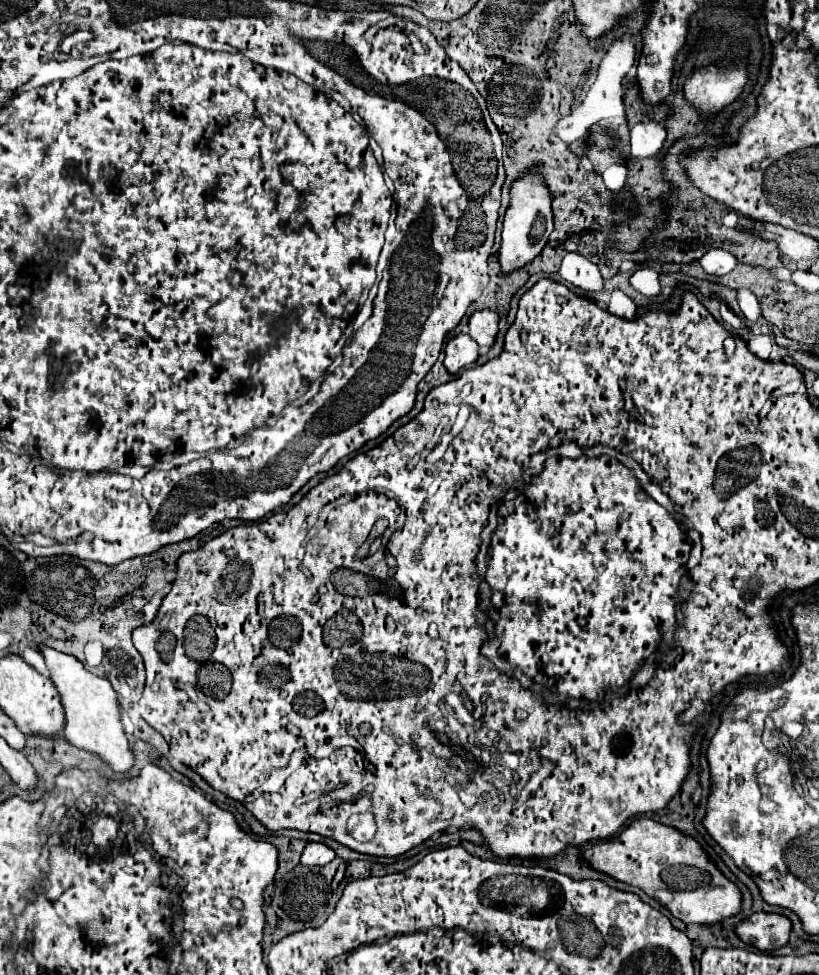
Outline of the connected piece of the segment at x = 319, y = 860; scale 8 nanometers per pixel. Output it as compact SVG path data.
M309 843L303 849L301 855L301 865L327 865L335 859L335 851L323 843Z

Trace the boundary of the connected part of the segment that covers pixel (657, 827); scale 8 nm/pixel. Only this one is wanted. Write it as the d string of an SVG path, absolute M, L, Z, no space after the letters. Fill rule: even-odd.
M647 817L635 819L617 839L591 845L585 857L597 871L659 899L673 917L685 923L715 923L735 917L743 909L741 889L717 869L695 837Z

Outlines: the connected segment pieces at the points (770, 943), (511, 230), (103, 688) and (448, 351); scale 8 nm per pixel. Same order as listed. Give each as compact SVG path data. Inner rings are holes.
M753 913L735 927L741 941L761 949L773 951L783 947L791 935L791 919L781 913Z
M541 163L531 165L523 171L509 189L509 207L503 219L503 243L499 251L499 261L505 273L519 269L531 263L541 249L545 247L551 231L553 231L553 211L551 211L551 193L545 185L545 177L541 173Z
M39 647L49 669L49 679L53 681L57 693L61 695L61 705L65 711L63 737L75 747L97 753L113 771L127 771L133 765L133 753L129 749L123 725L119 721L119 703L109 679L99 677L83 667L73 655L59 653L51 647Z
M465 333L451 337L445 347L445 367L449 369L449 373L459 373L467 365L475 363L477 357L479 345L475 345L475 341L471 341L471 337Z

